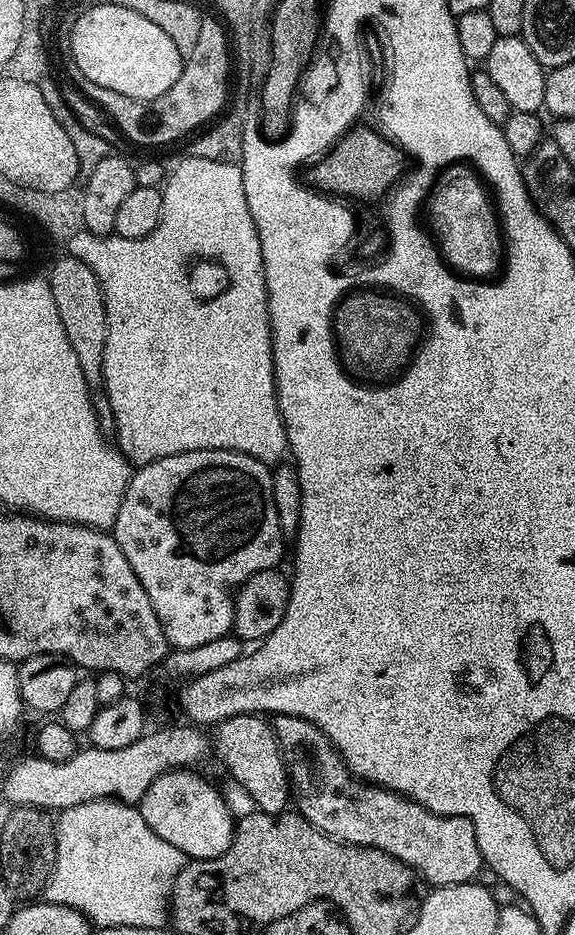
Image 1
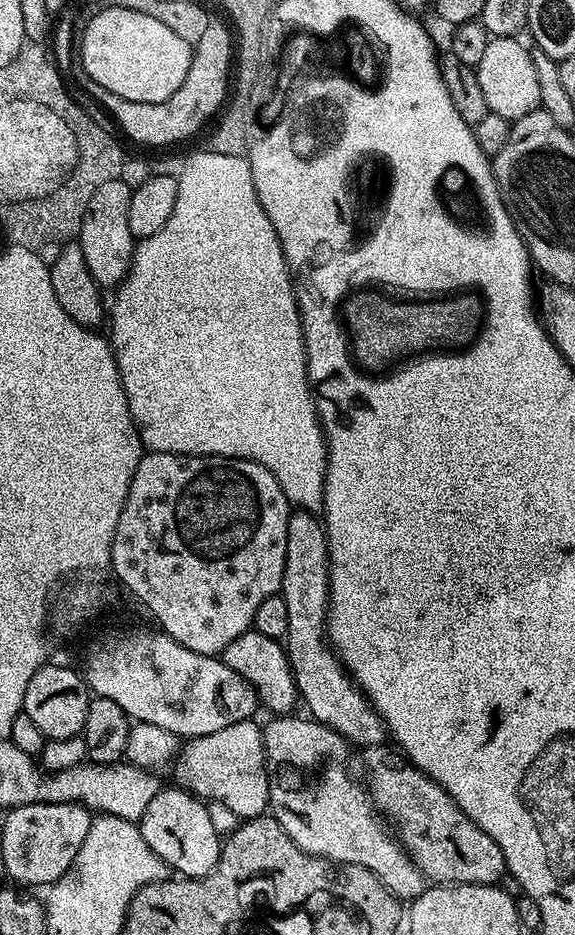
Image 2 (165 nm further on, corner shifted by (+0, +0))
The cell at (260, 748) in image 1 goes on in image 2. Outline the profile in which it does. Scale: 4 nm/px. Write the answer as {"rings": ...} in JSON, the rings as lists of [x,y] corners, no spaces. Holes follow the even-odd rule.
{"rings":[[[280,714],[263,725],[264,762],[268,765],[268,806],[270,815],[286,830],[286,834],[303,852],[310,856],[322,856],[336,864],[357,864],[370,870],[401,901],[408,902],[423,894],[426,877],[412,857],[404,851],[404,845],[394,835],[372,801],[367,787],[352,777],[348,769],[350,745],[343,736],[330,730],[325,724],[297,714]]]}

